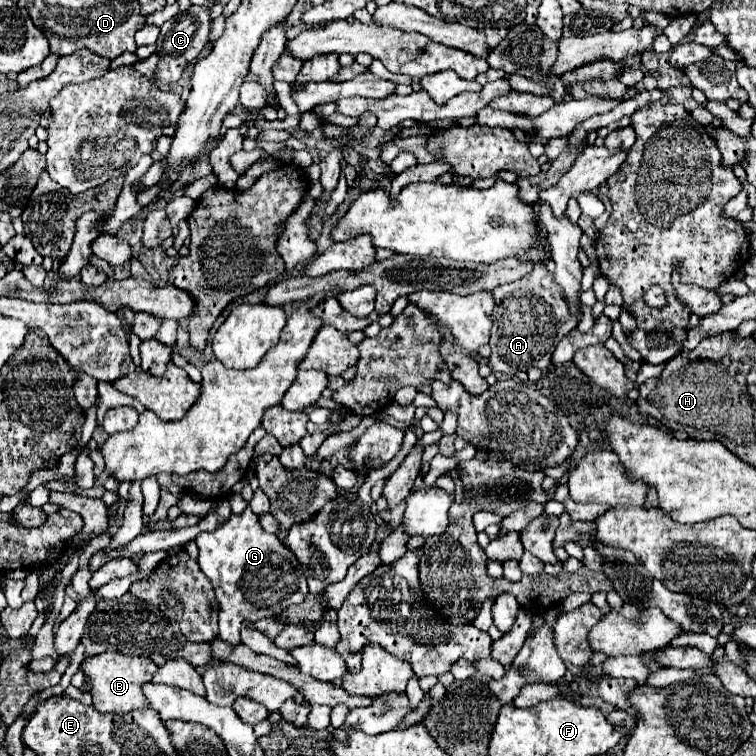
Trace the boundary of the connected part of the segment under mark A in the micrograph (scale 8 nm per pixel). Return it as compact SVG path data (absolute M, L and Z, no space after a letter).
M536 265L532 275L500 285L492 291L492 295L496 299L496 307L490 333L490 367L504 375L514 375L530 367L546 369L562 335L570 333L578 325L578 319L570 319L570 311L562 299L562 291L558 291L554 283L554 275L548 273L544 265Z

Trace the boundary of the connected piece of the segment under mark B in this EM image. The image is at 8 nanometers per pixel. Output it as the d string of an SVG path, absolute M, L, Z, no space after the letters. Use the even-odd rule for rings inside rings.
M100 653L94 657L86 657L80 665L86 679L90 679L90 695L94 701L94 707L100 713L114 713L124 715L134 709L148 707L146 697L142 695L140 685L144 681L152 681L152 675L156 673L156 665L148 657L136 657L136 655L124 655L124 653Z

